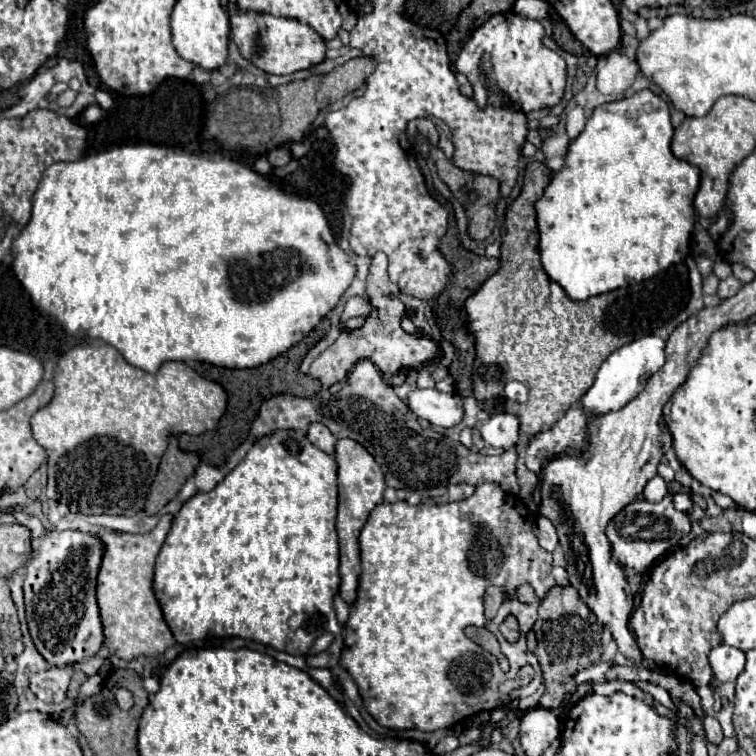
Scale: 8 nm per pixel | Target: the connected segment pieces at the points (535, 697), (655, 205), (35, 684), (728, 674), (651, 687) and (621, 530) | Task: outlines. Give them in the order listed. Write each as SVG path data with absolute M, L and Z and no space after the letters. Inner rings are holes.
M542 684L539 689L532 695L522 698L519 701L519 709L522 711L526 711L532 708L537 707L539 704L539 700L545 692L545 686Z
M640 90L630 98L618 100L618 102L610 102L610 104L602 104L598 106L592 116L586 122L586 128L580 132L580 136L570 142L568 152L564 156L564 166L560 172L554 174L554 178L550 180L550 184L546 186L542 198L536 200L534 210L536 210L536 222L538 222L538 254L542 258L542 268L548 274L548 278L556 284L560 284L566 292L566 296L570 300L588 300L592 296L604 294L604 292L612 292L620 286L628 286L630 282L642 282L648 280L652 276L656 276L658 272L666 270L672 264L678 264L682 258L688 256L690 252L690 243L692 237L692 228L694 228L694 206L692 206L692 198L698 190L698 182L700 182L700 172L696 166L690 166L684 160L674 158L672 150L670 150L670 140L672 140L672 124L670 124L670 110L668 104L656 96L650 90Z
M72 666L38 672L30 678L30 690L46 704L60 704L66 698L70 676L72 676Z
M720 644L710 652L710 666L718 682L734 682L744 670L746 654L740 648Z
M638 680L638 682L634 682L640 690L644 690L644 692L648 692L656 702L660 702L660 704L664 704L666 708L674 708L674 712L677 712L678 708L675 704L672 704L672 698L670 698L670 694L664 690L664 688L660 688L660 686L656 686L656 684L652 684L652 682L642 682L642 680Z
M666 494L660 502L638 498L636 502L628 504L620 514L616 514L606 528L606 536L612 544L612 554L620 562L626 578L634 578L636 574L646 572L650 564L676 548L686 534L690 534L690 518L686 512L674 508L672 494Z

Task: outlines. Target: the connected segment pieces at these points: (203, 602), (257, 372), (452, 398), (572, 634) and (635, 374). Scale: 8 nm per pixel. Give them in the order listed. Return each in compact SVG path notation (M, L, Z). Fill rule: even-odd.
M276 430L274 434L266 434L260 440L252 444L248 454L242 458L242 462L222 480L216 484L214 490L210 492L198 492L194 494L178 512L168 538L162 546L162 552L156 558L156 568L154 568L154 594L156 600L162 608L164 620L170 626L174 638L178 644L190 644L194 640L202 640L208 636L238 636L239 638L256 640L262 644L270 644L272 648L288 654L306 654L308 648L312 646L314 640L326 632L334 634L334 638L342 640L342 628L336 620L334 612L334 596L338 594L340 586L340 574L338 574L338 535L336 532L336 515L338 506L337 488L337 464L332 456L326 452L318 450L308 442L304 434L296 434L294 430ZM296 614L304 614L304 622L292 630L288 620Z
M324 318L310 334L306 334L288 352L280 354L278 358L274 358L268 364L262 364L258 368L230 370L230 368L220 368L220 366L204 364L204 362L192 362L190 366L198 374L202 374L208 380L218 382L226 390L226 394L228 394L228 408L226 408L226 414L220 418L218 428L214 432L204 432L200 436L180 434L178 436L180 448L184 452L198 454L210 466L218 466L220 468L220 466L224 466L228 462L228 458L234 454L234 450L248 438L250 428L252 428L252 422L258 416L258 408L260 408L260 404L266 398L276 396L276 394L294 394L294 396L302 396L302 398L314 398L320 392L320 382L318 380L312 380L306 374L298 374L298 362L302 362L302 354L306 354L306 350L310 350L310 346L314 346L314 342L318 342L318 338L322 338L322 334L326 334L326 326L330 326L328 318Z
M436 388L428 390L412 390L406 400L410 412L414 412L418 418L428 420L432 426L442 426L442 428L452 428L456 426L462 416L462 400L458 394L446 394Z
M554 586L546 592L546 596L540 602L538 608L538 620L534 624L534 632L538 638L538 648L536 648L536 656L538 662L542 666L544 672L544 682L568 682L570 688L570 680L574 680L572 676L578 670L588 668L592 662L596 662L602 656L602 644L600 644L600 624L596 620L596 616L592 614L592 610L586 606L586 602L580 598L580 594L572 588L572 586Z
M644 336L640 340L634 340L634 342L626 344L626 346L622 346L620 350L612 352L604 360L604 364L600 366L600 370L596 374L594 384L582 396L580 404L584 406L588 416L596 416L596 414L606 414L610 410L618 410L646 386L646 380L654 372L658 372L664 366L664 362L666 362L666 342L662 338Z

